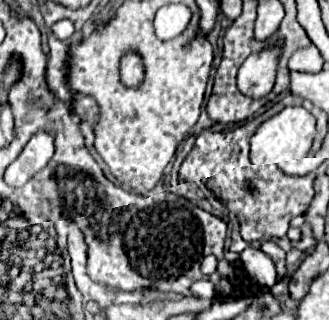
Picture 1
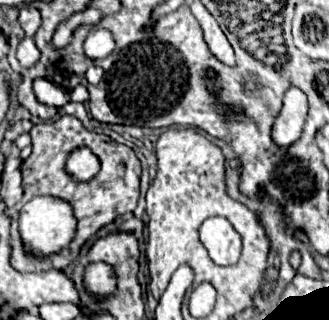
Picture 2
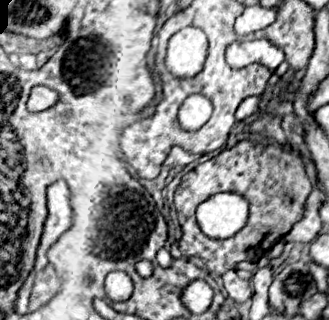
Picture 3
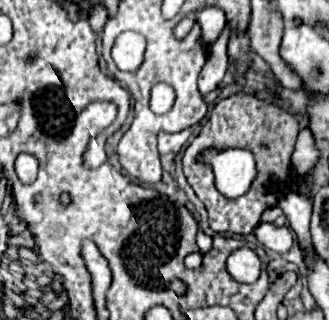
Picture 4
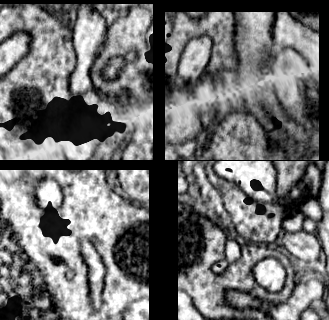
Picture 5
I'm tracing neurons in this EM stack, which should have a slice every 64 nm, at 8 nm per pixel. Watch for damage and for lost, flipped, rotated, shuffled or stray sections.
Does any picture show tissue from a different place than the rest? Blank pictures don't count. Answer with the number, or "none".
none

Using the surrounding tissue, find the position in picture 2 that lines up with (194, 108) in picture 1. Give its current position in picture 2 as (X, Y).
(150, 225)

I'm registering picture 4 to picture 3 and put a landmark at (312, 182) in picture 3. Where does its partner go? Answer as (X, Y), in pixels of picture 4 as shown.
(299, 112)

